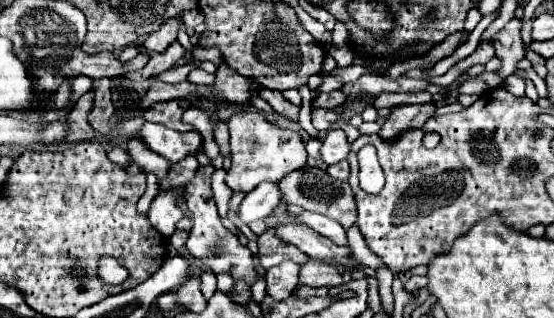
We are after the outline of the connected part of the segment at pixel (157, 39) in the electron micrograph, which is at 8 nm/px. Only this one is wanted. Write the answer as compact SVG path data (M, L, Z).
M169 18L167 22L161 24L161 28L155 34L147 34L143 46L151 52L161 52L165 50L173 40L177 40L177 30L179 30L179 22L175 18Z

